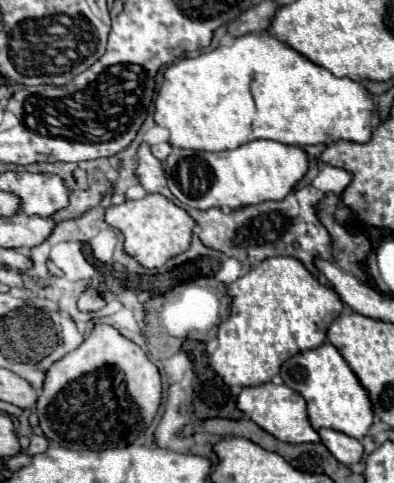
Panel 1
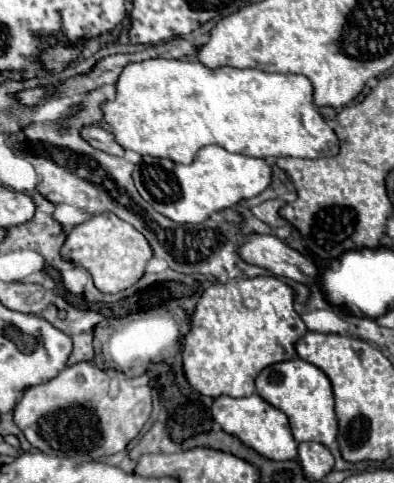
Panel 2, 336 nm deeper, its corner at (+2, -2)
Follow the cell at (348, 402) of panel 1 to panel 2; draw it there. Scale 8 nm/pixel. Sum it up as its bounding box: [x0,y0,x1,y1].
[255,358,337,446]

